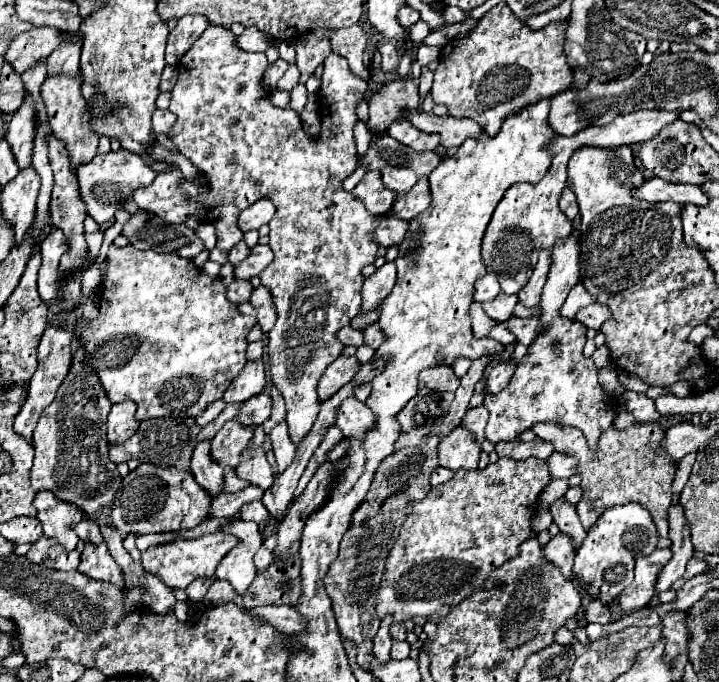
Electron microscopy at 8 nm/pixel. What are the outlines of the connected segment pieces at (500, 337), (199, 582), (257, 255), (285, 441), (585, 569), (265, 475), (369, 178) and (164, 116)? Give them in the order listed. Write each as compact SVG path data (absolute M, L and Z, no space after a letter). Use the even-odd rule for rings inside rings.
M499 323L491 333L489 333L489 337L493 337L495 341L499 341L499 343L515 343L517 341L517 337L507 329L507 325L505 323Z
M213 577L213 579L195 579L195 581L185 589L187 595L189 595L189 603L193 603L193 601L201 601L203 595L207 593L207 589L211 587L213 581L215 581L215 577Z
M257 245L249 251L249 255L247 255L247 259L243 259L243 263L233 267L233 275L237 279L251 279L251 277L259 275L271 261L273 261L271 247L269 245Z
M277 423L271 431L271 439L273 439L273 453L275 453L275 459L277 459L277 467L279 467L279 473L281 473L295 459L295 449L297 447L289 441L287 423Z
M639 503L611 507L587 531L587 539L583 539L581 547L577 549L573 565L575 577L585 583L585 591L593 599L599 599L601 603L613 603L633 579L635 553L639 551L641 557L649 555L651 551L655 551L657 539L657 529L645 507L641 507Z
M257 427L255 429L255 435L251 439L251 445L253 449L245 449L241 453L241 463L237 467L237 475L241 479L247 479L251 485L267 491L273 483L273 473L271 473L271 465L265 457L265 451L263 451L263 437L265 437L265 431L263 427Z
M369 171L359 181L359 185L353 189L353 195L365 203L367 211L385 215L385 213L391 211L391 205L393 205L397 193L395 191L387 191L383 187L383 181L381 181L379 171Z
M157 109L155 113L153 113L153 131L155 133L167 133L171 127L173 127L173 123L175 123L175 115L171 113L171 111L161 111L161 109Z

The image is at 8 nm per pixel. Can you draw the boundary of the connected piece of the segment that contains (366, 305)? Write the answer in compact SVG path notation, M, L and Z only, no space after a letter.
M385 263L381 269L377 269L371 277L365 279L363 285L363 311L371 311L375 307L379 307L381 299L385 299L397 279L397 271L395 271L395 263Z

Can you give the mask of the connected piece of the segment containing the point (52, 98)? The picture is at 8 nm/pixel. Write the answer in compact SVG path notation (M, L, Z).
M77 73L73 77L69 77L69 75L47 77L41 87L41 97L43 97L45 109L49 115L51 129L57 139L63 139L67 143L67 151L69 151L73 167L77 167L79 163L91 161L97 155L97 145L99 145L99 137L95 135L95 131L91 131L91 125L89 125L91 117L89 117L85 99L81 95L81 85L83 85L83 81L81 81L81 75Z

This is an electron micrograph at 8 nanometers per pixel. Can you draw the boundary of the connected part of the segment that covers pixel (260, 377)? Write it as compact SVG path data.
M249 361L243 371L227 387L225 403L243 403L253 395L259 395L265 387L265 367L263 361Z

